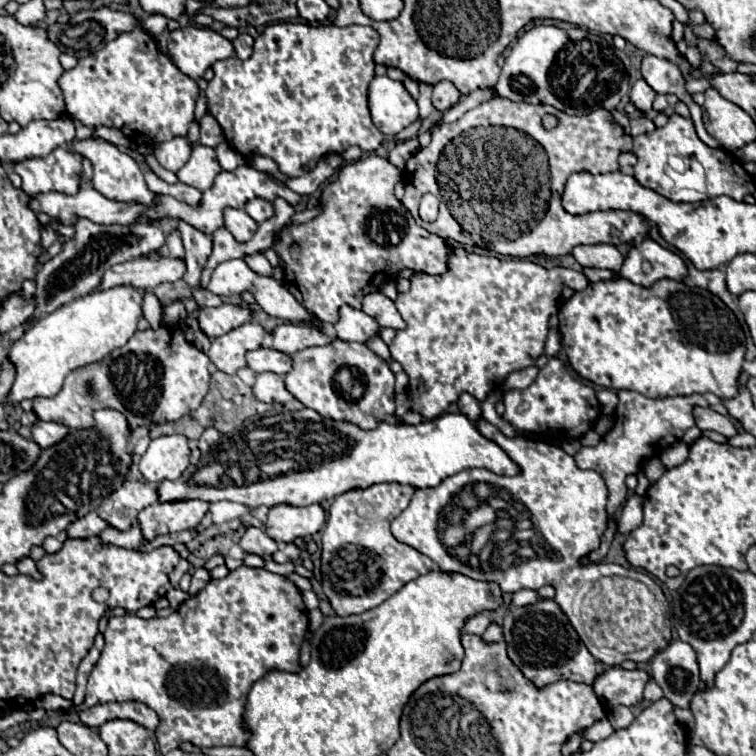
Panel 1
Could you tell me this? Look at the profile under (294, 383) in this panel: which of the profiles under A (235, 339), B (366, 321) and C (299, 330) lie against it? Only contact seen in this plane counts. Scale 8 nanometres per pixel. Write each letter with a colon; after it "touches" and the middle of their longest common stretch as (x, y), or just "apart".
A: apart
B: touches (350, 341)
C: touches (312, 346)

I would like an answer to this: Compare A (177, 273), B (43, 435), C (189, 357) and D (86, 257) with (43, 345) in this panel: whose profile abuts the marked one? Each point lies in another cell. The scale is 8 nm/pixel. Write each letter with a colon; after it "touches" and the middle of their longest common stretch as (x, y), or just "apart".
A: touches (122, 284)
B: apart
C: touches (86, 365)
D: touches (62, 305)

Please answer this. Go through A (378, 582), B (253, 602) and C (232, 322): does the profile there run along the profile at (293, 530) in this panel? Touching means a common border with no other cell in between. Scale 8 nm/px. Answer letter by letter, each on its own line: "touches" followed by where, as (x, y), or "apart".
A: touches (324, 523)
B: apart
C: apart

